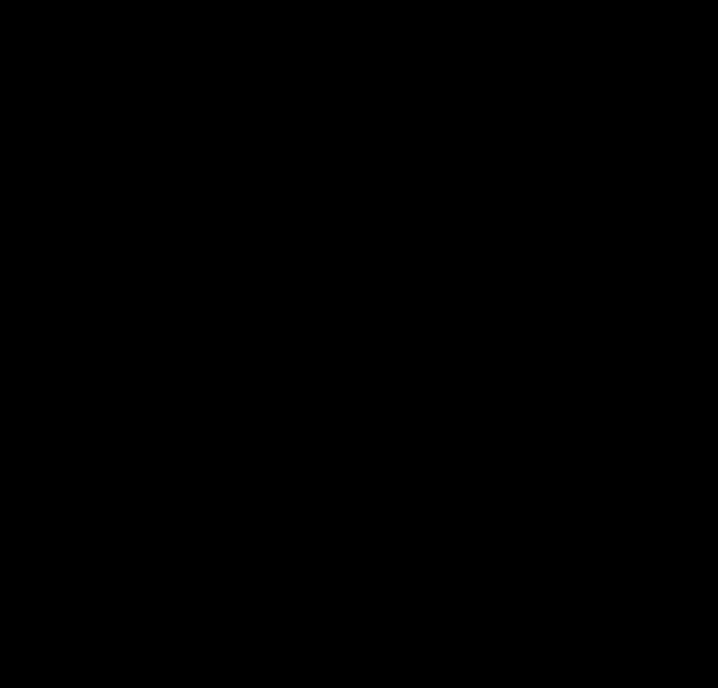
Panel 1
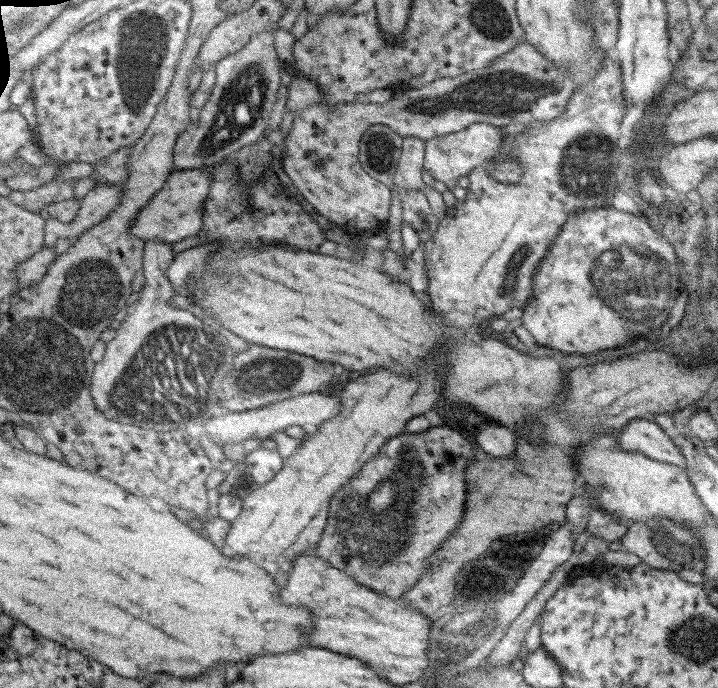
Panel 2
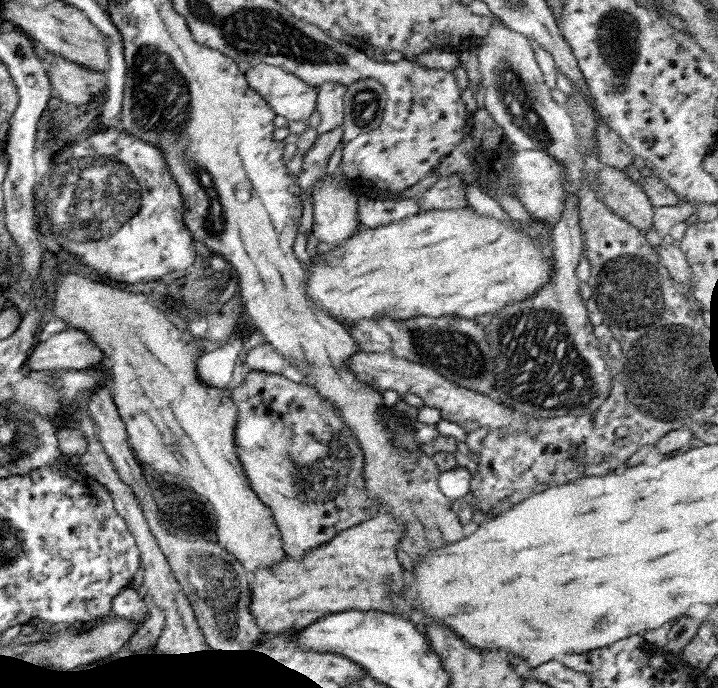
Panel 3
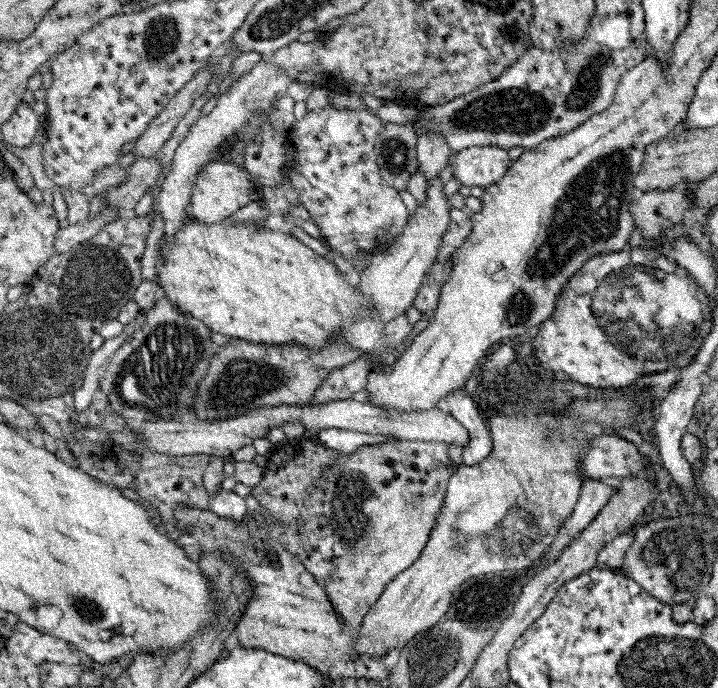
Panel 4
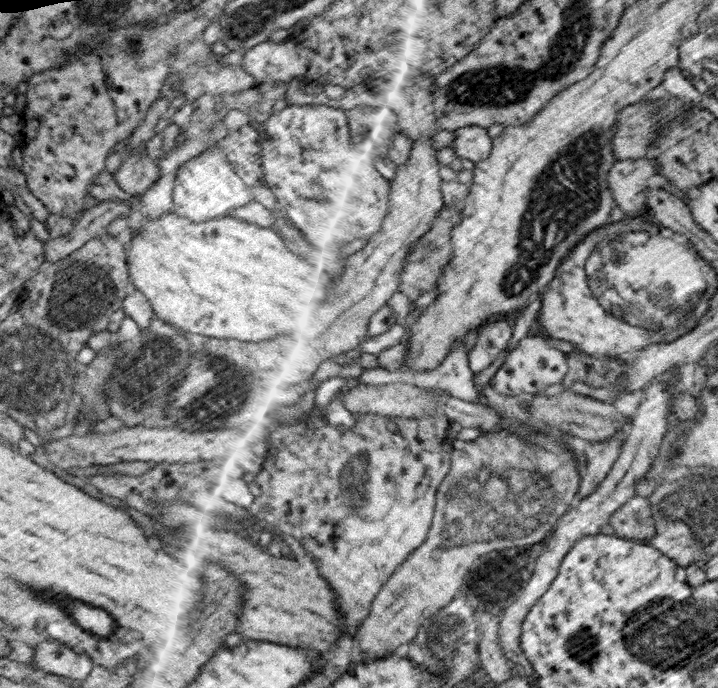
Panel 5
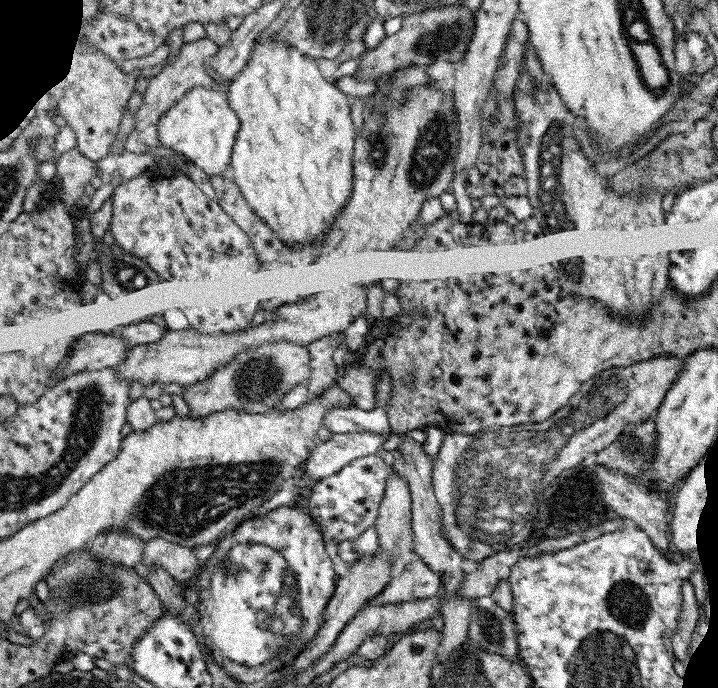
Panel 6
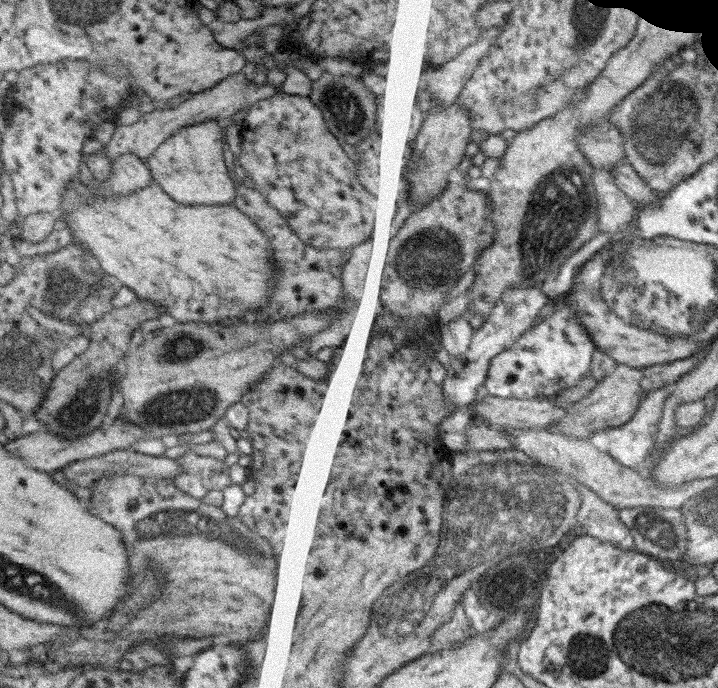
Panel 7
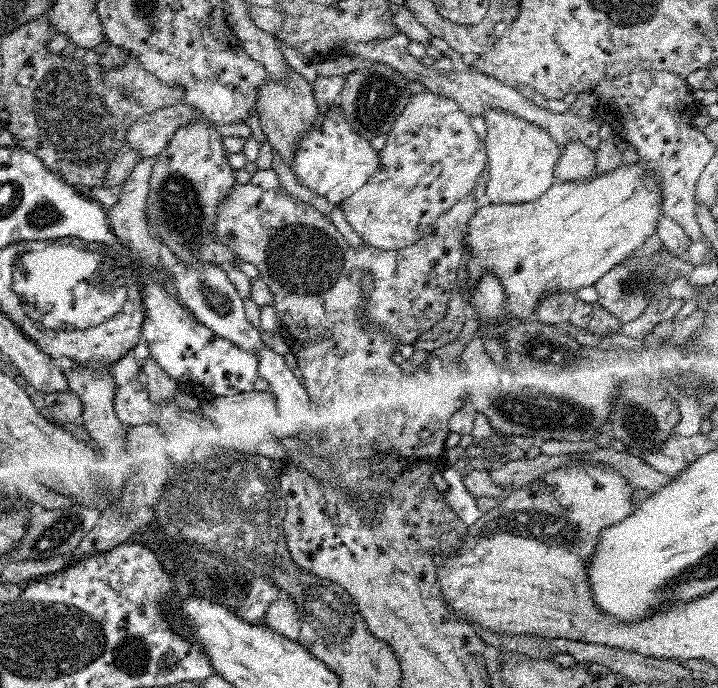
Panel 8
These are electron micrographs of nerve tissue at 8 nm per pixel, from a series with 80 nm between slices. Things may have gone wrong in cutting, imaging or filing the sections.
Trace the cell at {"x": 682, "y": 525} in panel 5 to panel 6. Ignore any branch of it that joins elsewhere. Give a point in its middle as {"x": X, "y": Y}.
{"x": 479, "y": 687}

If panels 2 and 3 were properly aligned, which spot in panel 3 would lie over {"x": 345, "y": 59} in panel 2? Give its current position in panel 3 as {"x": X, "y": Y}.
{"x": 412, "y": 22}

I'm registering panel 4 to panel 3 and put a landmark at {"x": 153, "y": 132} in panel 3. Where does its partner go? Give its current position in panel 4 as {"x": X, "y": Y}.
{"x": 596, "y": 233}

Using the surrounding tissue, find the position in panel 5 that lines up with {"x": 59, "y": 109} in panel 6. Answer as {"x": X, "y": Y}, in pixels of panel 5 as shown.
{"x": 212, "y": 37}

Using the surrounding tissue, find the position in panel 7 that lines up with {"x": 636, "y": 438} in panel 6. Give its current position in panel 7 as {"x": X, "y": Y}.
{"x": 446, "y": 643}

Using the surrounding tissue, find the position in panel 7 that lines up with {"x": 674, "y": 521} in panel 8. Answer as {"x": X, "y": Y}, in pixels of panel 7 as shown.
{"x": 30, "y": 519}

